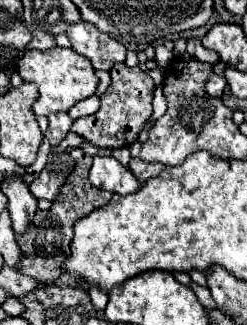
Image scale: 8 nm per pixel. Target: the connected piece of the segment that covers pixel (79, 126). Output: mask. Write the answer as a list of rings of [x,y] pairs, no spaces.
[[[115,64],[109,70],[109,74],[111,74],[111,84],[105,90],[105,94],[101,94],[101,108],[91,116],[77,118],[71,126],[71,130],[93,146],[125,148],[137,140],[139,132],[143,130],[143,124],[151,116],[151,100],[153,100],[155,84],[153,84],[151,76],[145,70],[141,70],[139,66],[129,68],[125,64]]]

